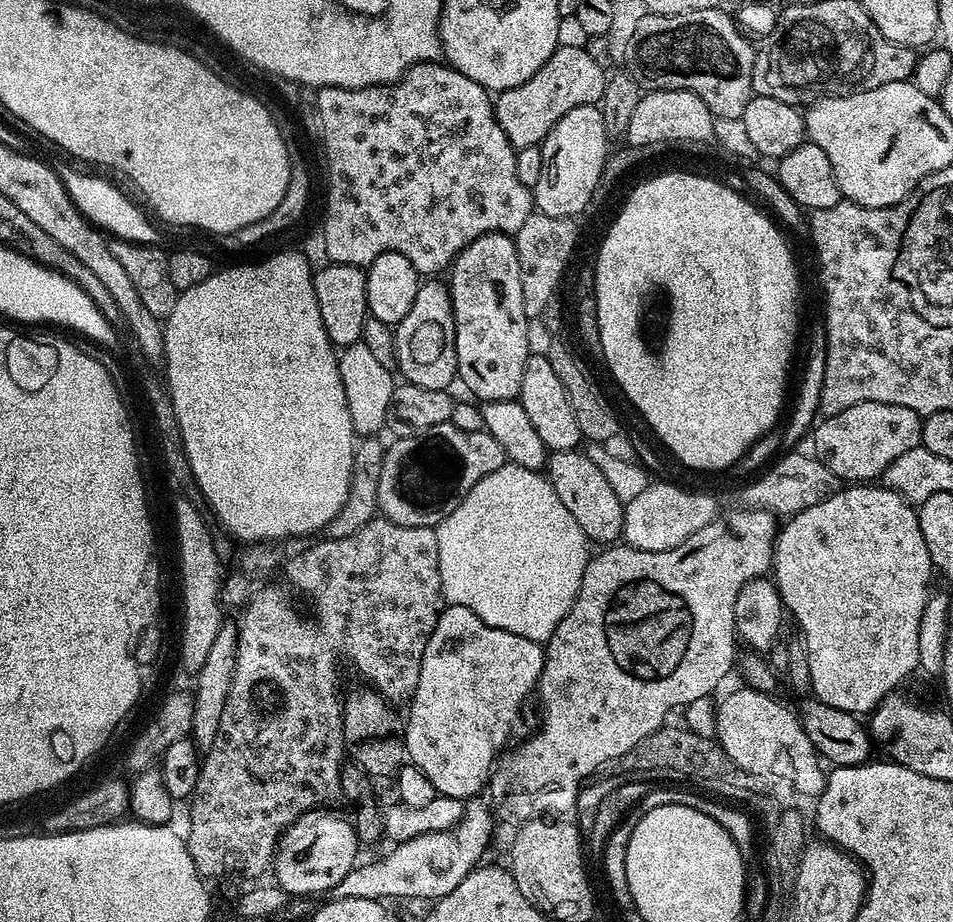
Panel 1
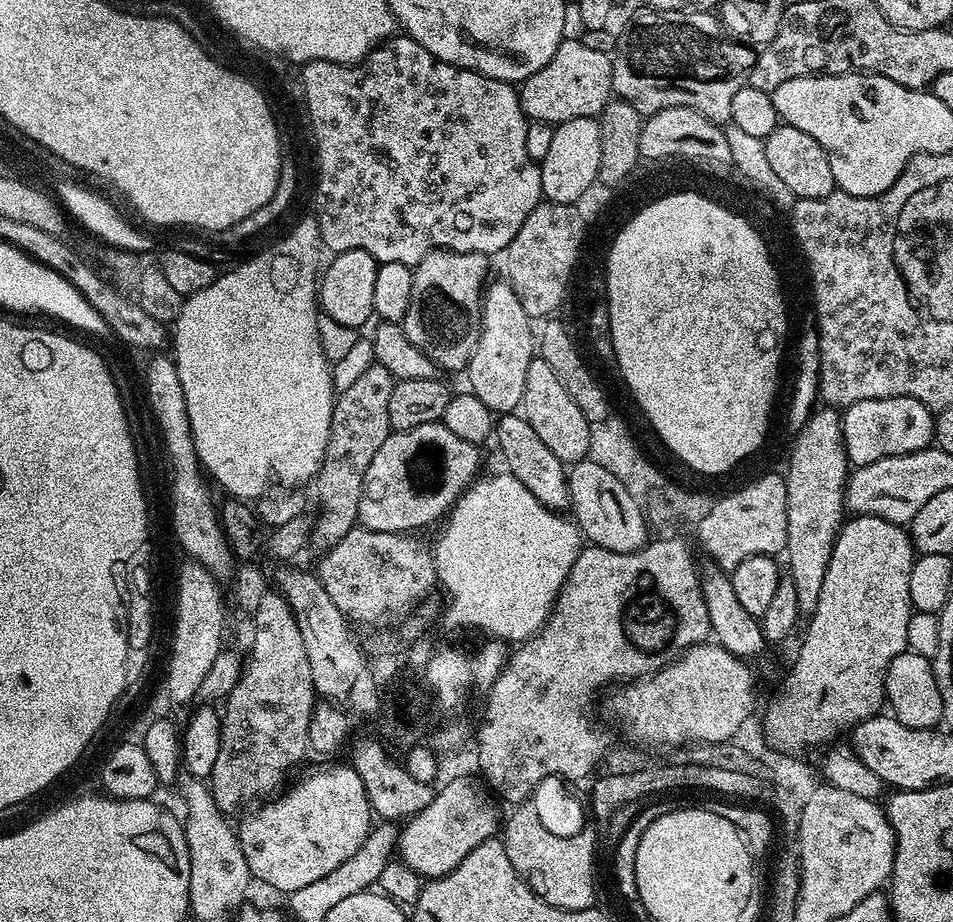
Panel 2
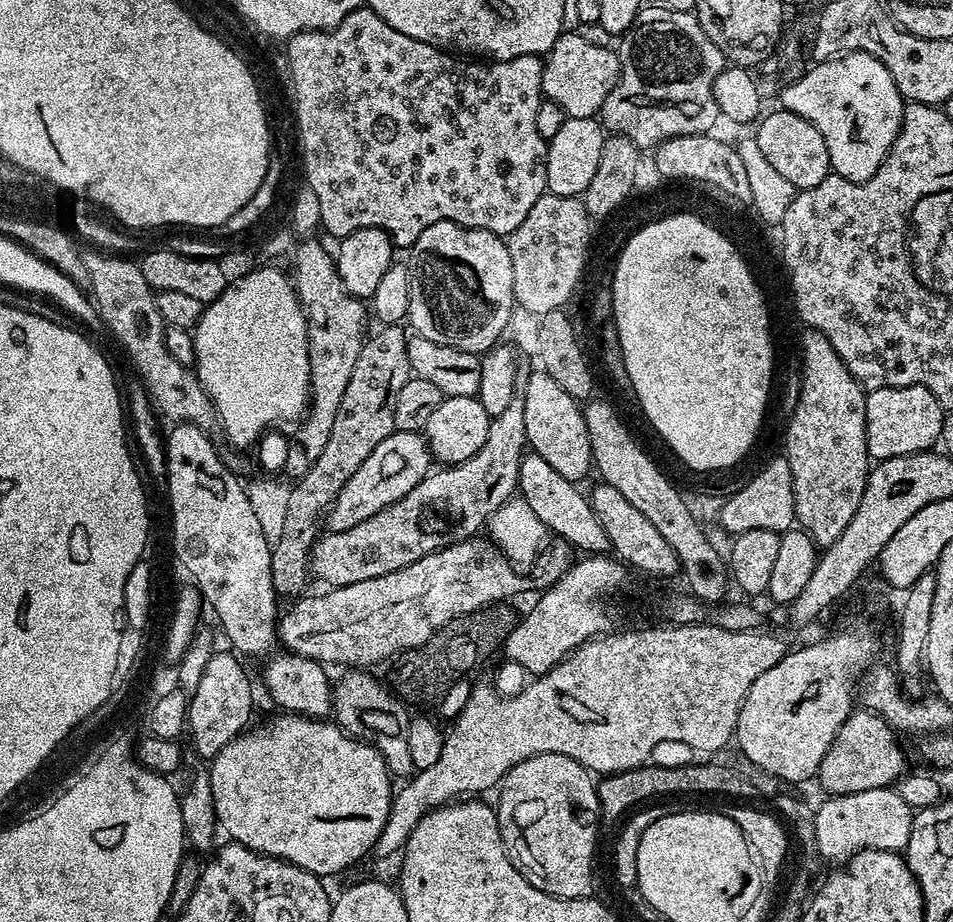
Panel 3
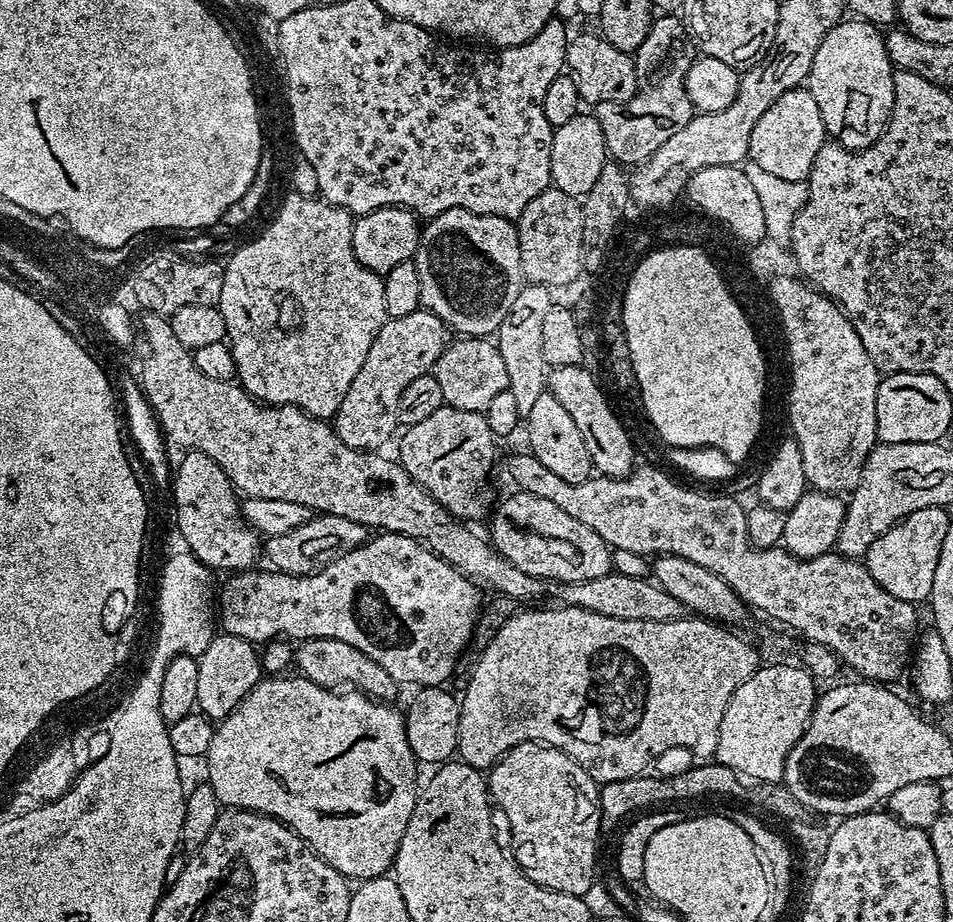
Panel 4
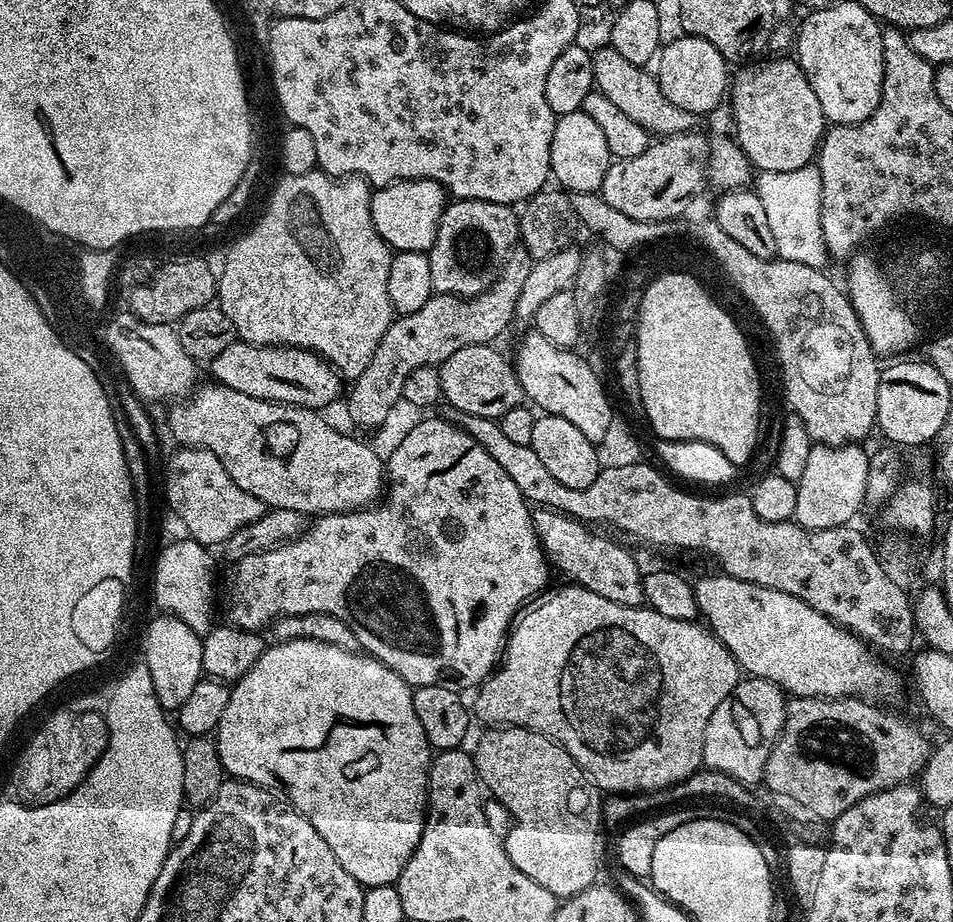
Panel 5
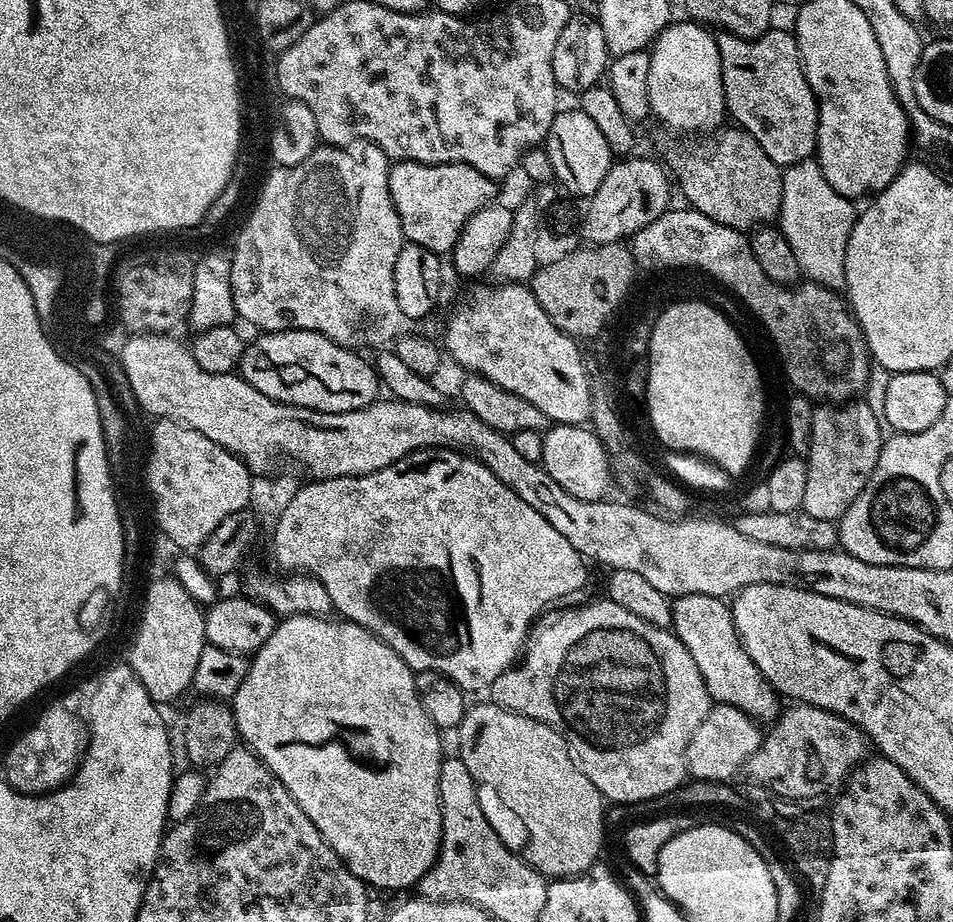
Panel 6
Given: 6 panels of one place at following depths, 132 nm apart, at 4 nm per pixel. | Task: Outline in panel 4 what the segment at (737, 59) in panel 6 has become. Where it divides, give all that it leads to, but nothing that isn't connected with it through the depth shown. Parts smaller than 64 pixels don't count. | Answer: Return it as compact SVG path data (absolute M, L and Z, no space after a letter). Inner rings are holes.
M807 87L791 88L786 90L786 94L782 94L782 98L778 98L778 102L774 102L774 106L770 106L770 110L766 110L766 114L762 114L762 118L758 118L754 126L754 134L750 134L748 160L758 162L762 170L775 174L778 178L787 178L789 182L807 181L810 170L814 166L814 157L817 156L818 150L822 150L825 142L826 133L822 114L818 111L818 102L814 102Z

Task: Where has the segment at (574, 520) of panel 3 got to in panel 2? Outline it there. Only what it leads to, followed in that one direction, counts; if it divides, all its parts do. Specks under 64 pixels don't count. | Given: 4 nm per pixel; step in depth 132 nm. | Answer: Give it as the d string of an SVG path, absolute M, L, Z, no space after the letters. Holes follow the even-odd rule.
M504 414L495 421L494 441L500 447L500 456L504 459L506 472L518 478L526 489L546 508L564 510L568 502L568 474L566 465L554 458L552 451L538 438L538 433L526 422L523 414Z

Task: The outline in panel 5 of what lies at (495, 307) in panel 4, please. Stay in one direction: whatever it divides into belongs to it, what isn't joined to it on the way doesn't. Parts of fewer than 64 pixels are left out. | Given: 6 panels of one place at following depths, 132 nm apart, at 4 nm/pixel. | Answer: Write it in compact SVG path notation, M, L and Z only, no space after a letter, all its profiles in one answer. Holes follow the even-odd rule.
M453 199L445 207L432 247L426 253L430 262L430 282L433 289L445 296L477 296L479 292L485 292L500 275L504 259L512 248L517 247L519 239L520 221L515 207L498 202Z

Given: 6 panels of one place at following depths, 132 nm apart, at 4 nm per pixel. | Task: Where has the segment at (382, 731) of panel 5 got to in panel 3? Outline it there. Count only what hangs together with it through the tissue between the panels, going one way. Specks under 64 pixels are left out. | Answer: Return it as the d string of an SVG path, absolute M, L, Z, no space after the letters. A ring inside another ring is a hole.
M276 714L273 720L265 724L249 727L234 737L210 762L210 770L206 775L210 782L210 790L214 794L214 810L216 811L217 825L222 829L229 841L246 846L250 850L260 852L264 856L273 856L279 860L290 862L302 870L312 872L321 878L336 876L347 870L351 864L356 864L367 852L371 853L378 842L378 834L382 834L382 826L386 826L392 797L394 795L394 777L389 772L382 754L372 744L358 740L348 735L339 724L329 722L324 718L313 718L303 714Z

